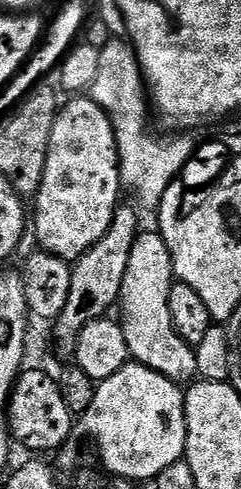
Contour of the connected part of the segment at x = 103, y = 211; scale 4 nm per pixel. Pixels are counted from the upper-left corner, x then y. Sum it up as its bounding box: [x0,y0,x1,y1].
[33,94,121,262]

